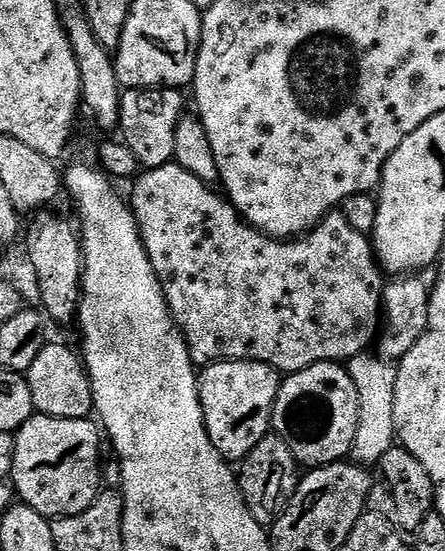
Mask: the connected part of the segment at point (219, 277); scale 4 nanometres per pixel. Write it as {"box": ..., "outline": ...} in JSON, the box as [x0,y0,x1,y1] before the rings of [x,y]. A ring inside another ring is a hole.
{"box":[128,163,384,373],"outline":[[[165,163],[163,167],[152,167],[143,170],[133,180],[134,192],[128,195],[131,211],[136,217],[138,232],[142,238],[144,249],[152,261],[152,269],[156,269],[158,280],[162,282],[164,297],[168,301],[170,316],[174,324],[182,330],[186,339],[186,348],[190,351],[190,360],[199,368],[208,367],[211,363],[223,363],[225,359],[247,359],[253,363],[263,363],[273,367],[279,373],[289,373],[308,369],[317,363],[331,361],[349,361],[352,357],[363,354],[366,347],[375,342],[376,334],[382,315],[382,288],[384,286],[383,268],[380,266],[378,256],[374,253],[374,244],[371,236],[362,231],[357,231],[350,224],[350,219],[345,215],[345,210],[335,209],[329,211],[312,230],[296,239],[273,239],[262,231],[257,231],[251,223],[239,215],[236,208],[230,204],[225,194],[214,192],[213,186],[207,185],[203,179],[188,173],[188,169],[179,163]]]}

